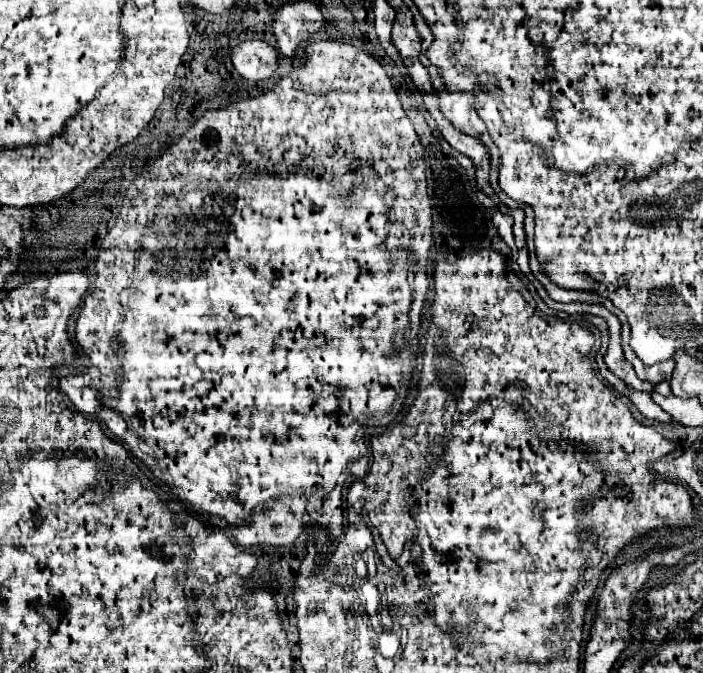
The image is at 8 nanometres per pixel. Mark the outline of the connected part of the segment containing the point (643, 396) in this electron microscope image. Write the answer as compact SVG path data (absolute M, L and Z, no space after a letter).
M626 388L626 396L628 396L628 400L630 400L646 418L656 420L656 422L670 422L670 416L668 416L660 406L656 406L656 404L652 402L650 394L638 392L638 390L634 390L634 388Z

